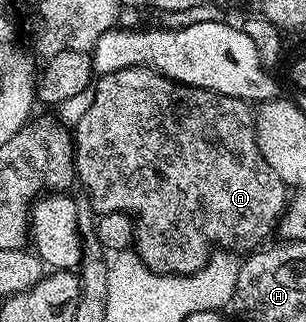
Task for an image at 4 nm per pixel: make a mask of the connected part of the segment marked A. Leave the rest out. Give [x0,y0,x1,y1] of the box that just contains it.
[71,66,287,276]

